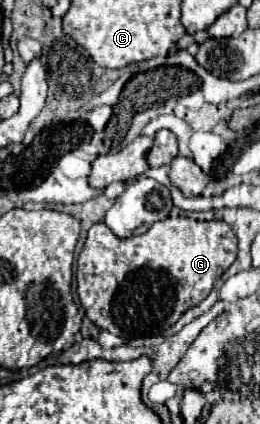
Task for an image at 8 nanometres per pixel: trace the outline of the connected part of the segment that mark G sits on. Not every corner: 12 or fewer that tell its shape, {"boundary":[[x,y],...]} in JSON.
{"boundary":[[223,221],[95,223],[77,259],[87,317],[161,335],[235,261]]}

